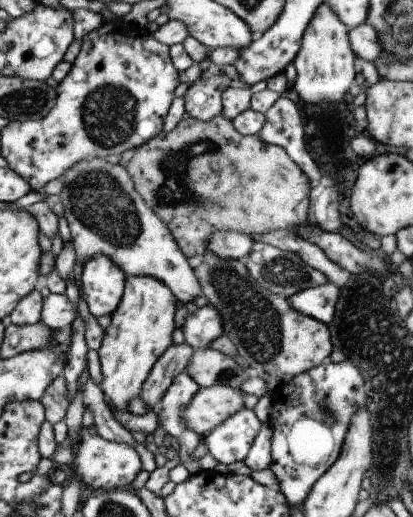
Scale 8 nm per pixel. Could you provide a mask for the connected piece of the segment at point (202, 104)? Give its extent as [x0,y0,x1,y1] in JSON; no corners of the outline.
[184,58,236,121]

